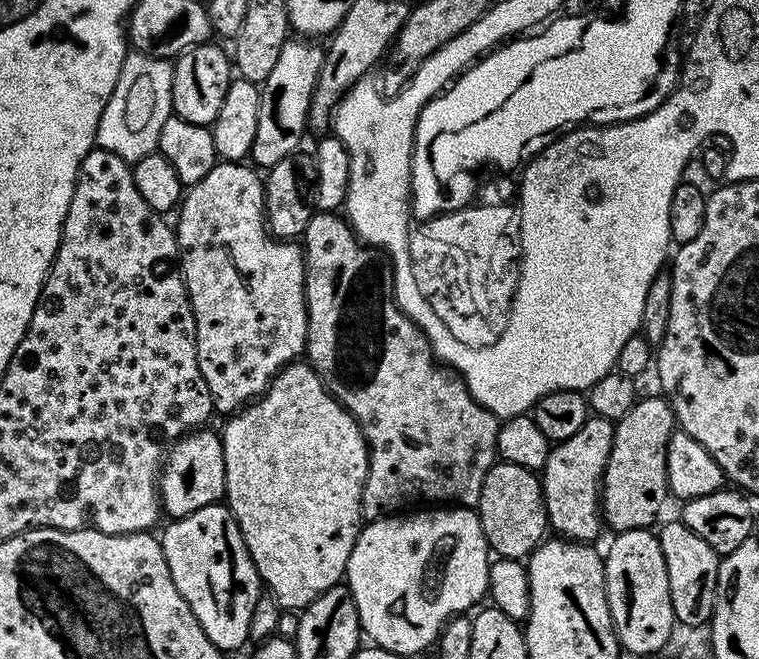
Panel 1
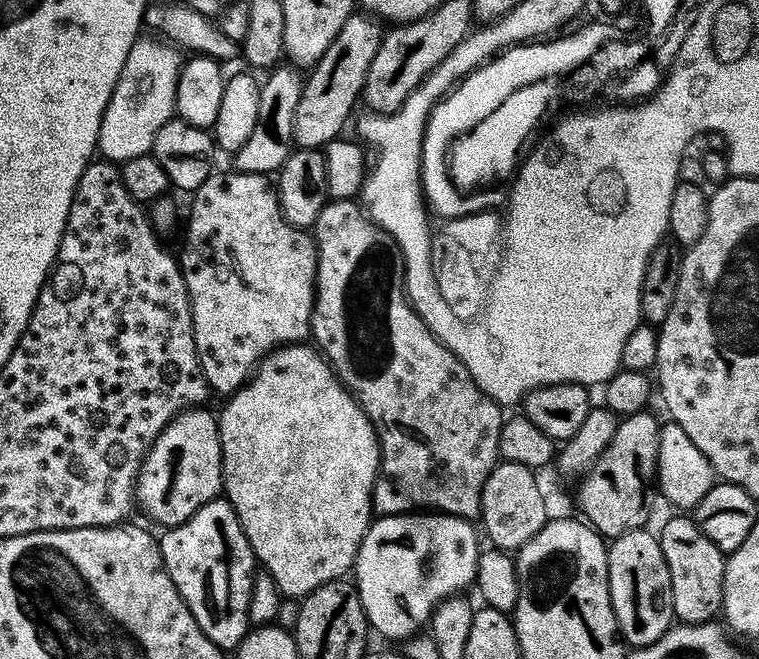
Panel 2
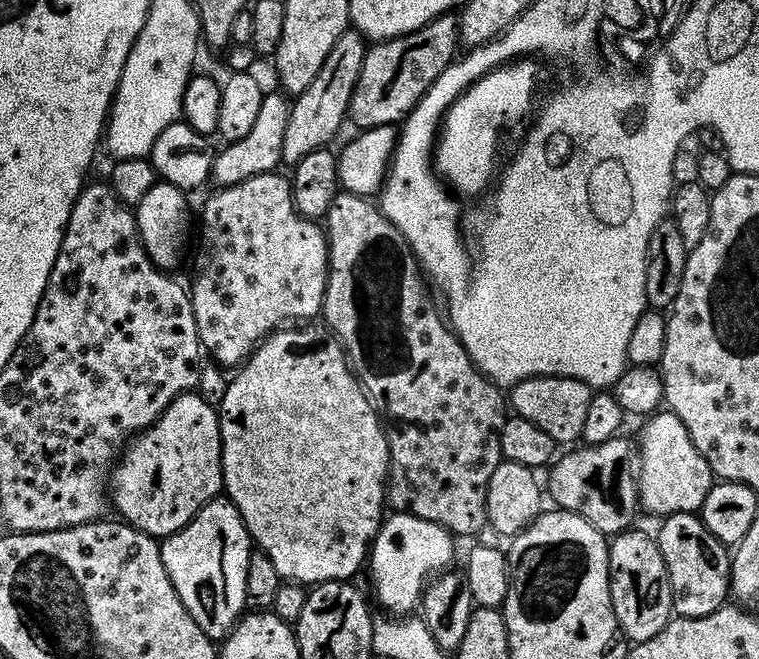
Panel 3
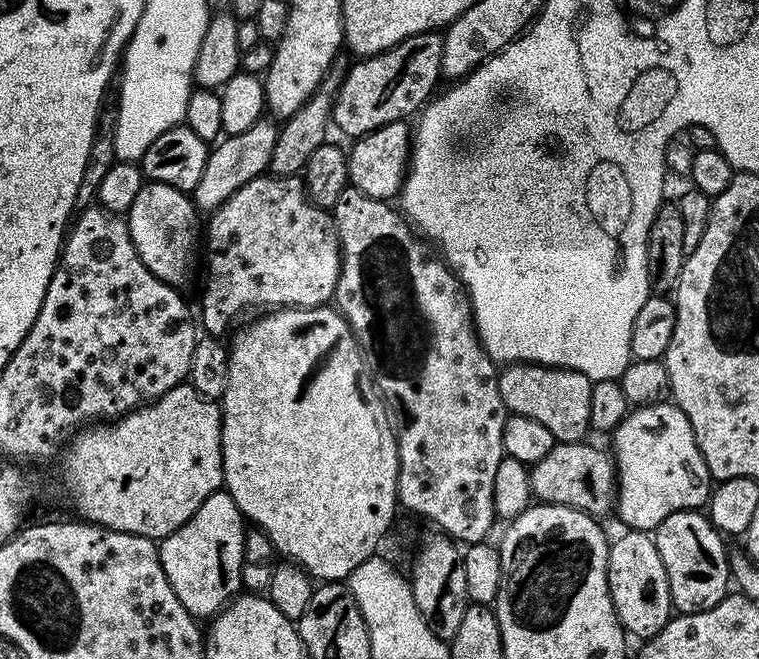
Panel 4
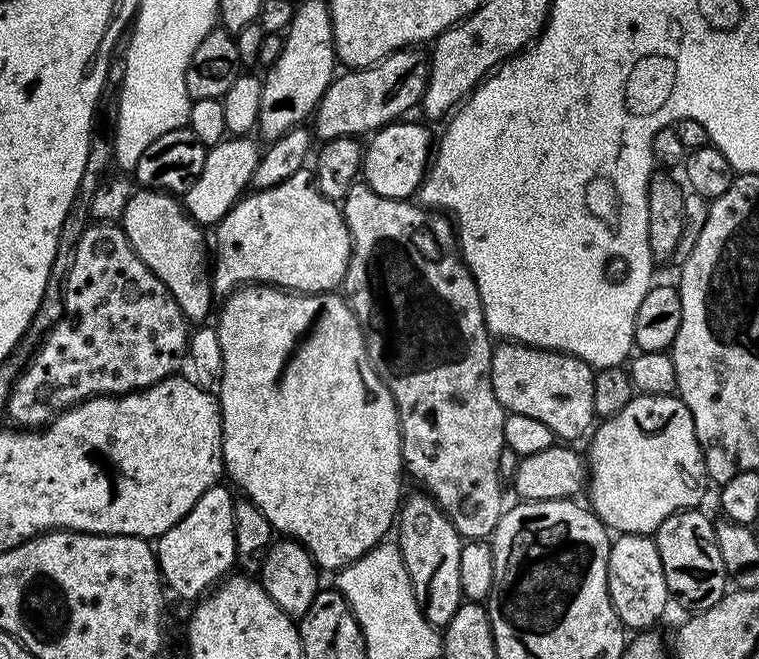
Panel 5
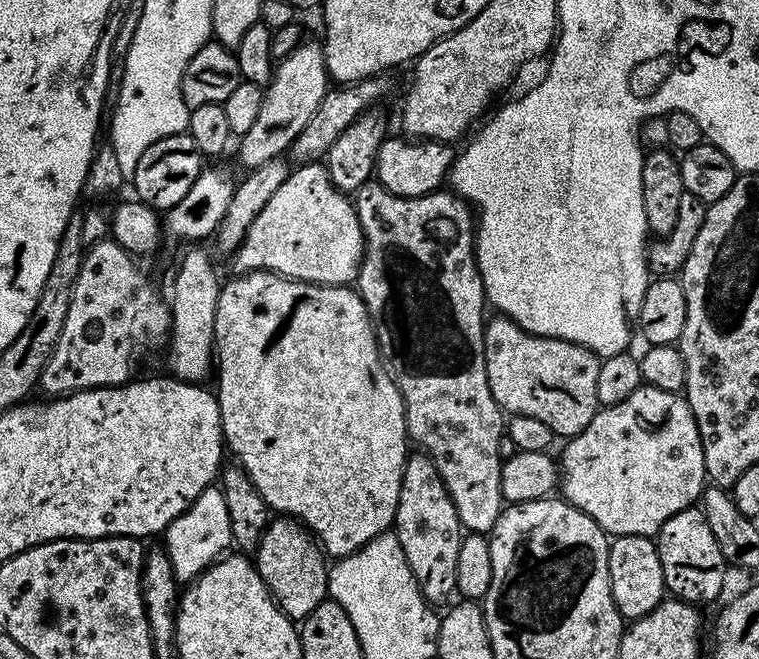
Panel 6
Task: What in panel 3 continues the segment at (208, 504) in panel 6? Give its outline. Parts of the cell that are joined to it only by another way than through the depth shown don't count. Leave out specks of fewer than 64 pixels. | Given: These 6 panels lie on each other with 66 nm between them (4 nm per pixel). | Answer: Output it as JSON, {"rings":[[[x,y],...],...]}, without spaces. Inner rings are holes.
{"rings":[[[224,494],[206,502],[191,522],[163,537],[160,544],[166,574],[170,574],[170,582],[182,606],[186,606],[190,618],[194,618],[214,642],[223,641],[237,620],[245,615],[248,604],[246,566],[253,550],[252,537],[234,502]]]}

